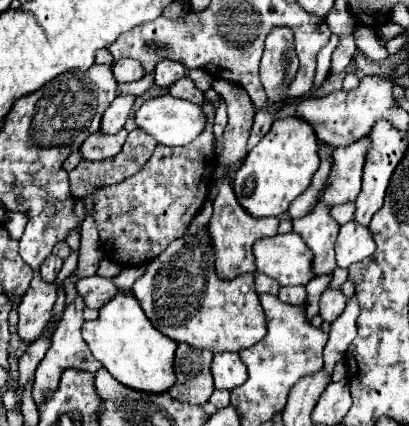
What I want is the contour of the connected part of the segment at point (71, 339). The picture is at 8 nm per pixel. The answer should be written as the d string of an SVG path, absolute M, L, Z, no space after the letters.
M76 294L76 300L66 306L62 320L60 320L58 328L52 334L52 346L46 352L44 360L36 368L36 380L34 380L34 400L36 400L36 404L42 402L42 394L46 394L54 386L58 386L58 376L66 368L76 368L76 370L86 370L86 372L98 372L102 368L102 364L98 364L98 360L94 360L90 348L86 346L86 342L82 340L82 334L80 334L82 324L84 324L84 318L82 318L84 308L86 308L86 304L84 304L82 296L78 296L78 294Z

